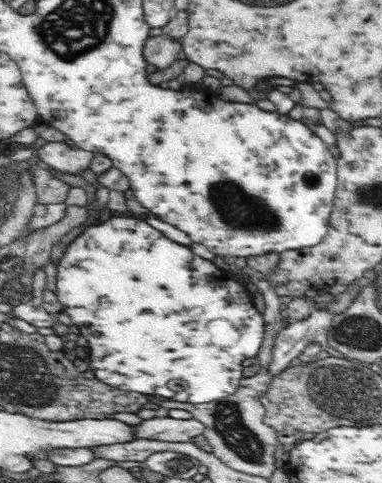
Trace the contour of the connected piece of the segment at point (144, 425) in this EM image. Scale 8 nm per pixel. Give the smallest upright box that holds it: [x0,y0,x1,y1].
[135,417,203,445]

